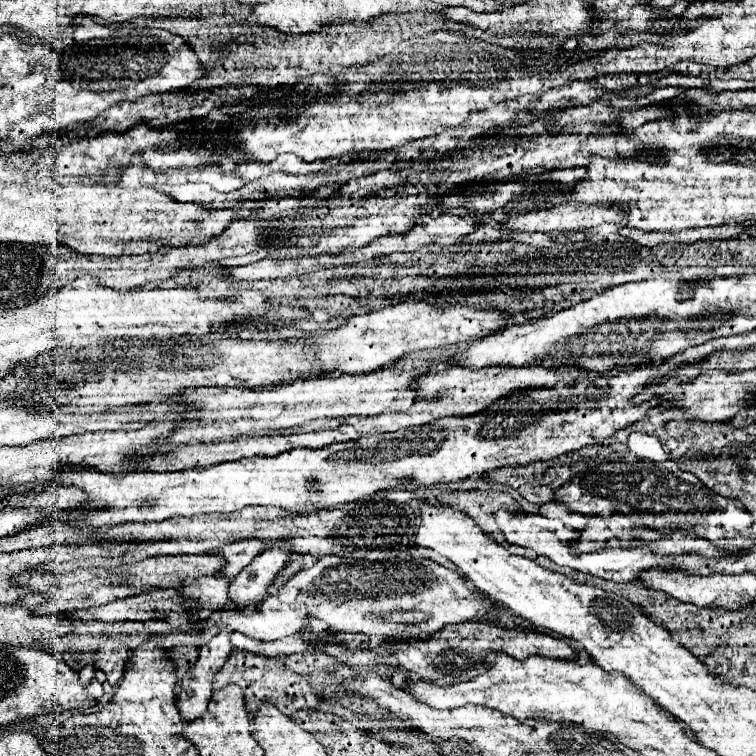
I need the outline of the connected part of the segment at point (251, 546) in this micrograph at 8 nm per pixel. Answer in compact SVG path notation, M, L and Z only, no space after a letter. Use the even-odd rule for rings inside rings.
M238 540L222 548L228 568L224 568L224 576L236 576L244 566L248 566L254 556L258 556L264 548L268 548L268 540Z

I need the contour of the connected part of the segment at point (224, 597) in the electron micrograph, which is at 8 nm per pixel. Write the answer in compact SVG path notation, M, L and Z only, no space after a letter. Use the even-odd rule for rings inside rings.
M222 576L202 577L199 580L186 580L182 590L178 590L184 598L202 600L202 604L220 604L232 608L234 604L228 600L228 578Z

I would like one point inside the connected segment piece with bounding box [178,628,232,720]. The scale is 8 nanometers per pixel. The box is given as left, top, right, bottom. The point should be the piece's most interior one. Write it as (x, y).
(197, 683)

